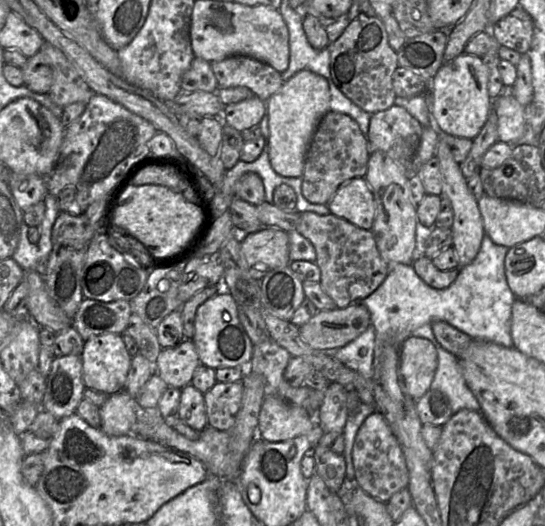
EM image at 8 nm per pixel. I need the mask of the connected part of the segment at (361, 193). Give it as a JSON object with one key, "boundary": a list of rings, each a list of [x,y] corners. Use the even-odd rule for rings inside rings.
{"boundary":[[[355,177],[340,185],[327,206],[330,213],[359,228],[372,228],[375,201],[365,177]]]}

